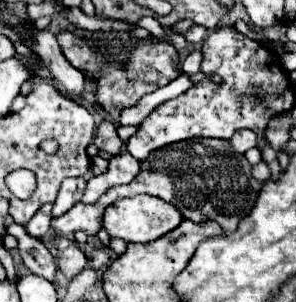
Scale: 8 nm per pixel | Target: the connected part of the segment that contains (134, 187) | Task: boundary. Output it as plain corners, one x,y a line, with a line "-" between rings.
192,138
184,142
176,142
164,148
154,150
142,164
140,174
134,178
128,186
114,186
96,204
84,206
78,202
78,206
70,208
60,218
54,218
50,228
52,232
60,234
72,234
76,230
86,230
88,236
96,234
100,228
102,212
108,204
112,204
118,198
124,196
136,196
136,194
150,194
158,196
164,202
170,202
178,208
178,212
192,220
192,222
206,222
206,220
218,220
218,224
226,232
234,232
238,226
238,218
246,216
250,208
254,206
260,190
260,182
250,174
250,164
244,158
244,154
238,154
232,150
228,140
214,140
214,138

